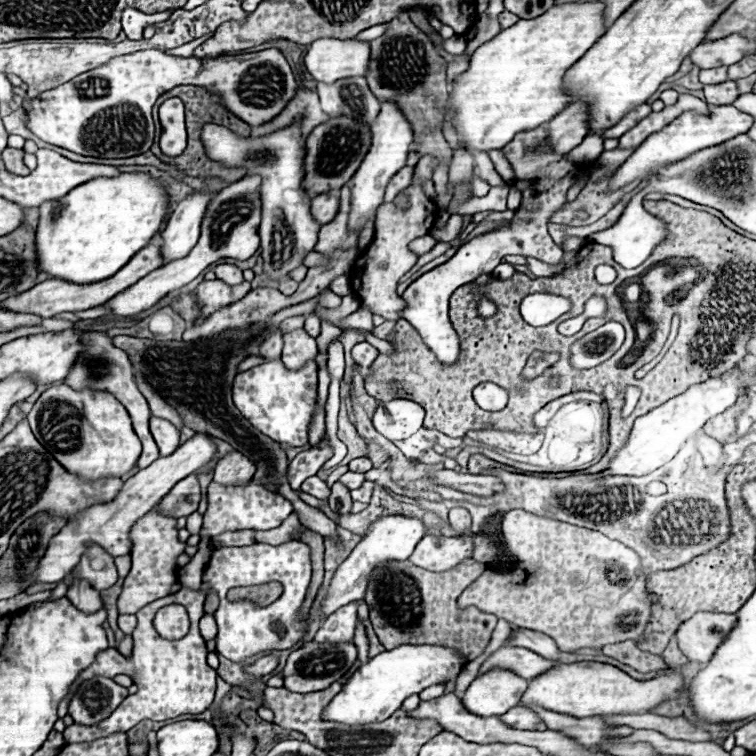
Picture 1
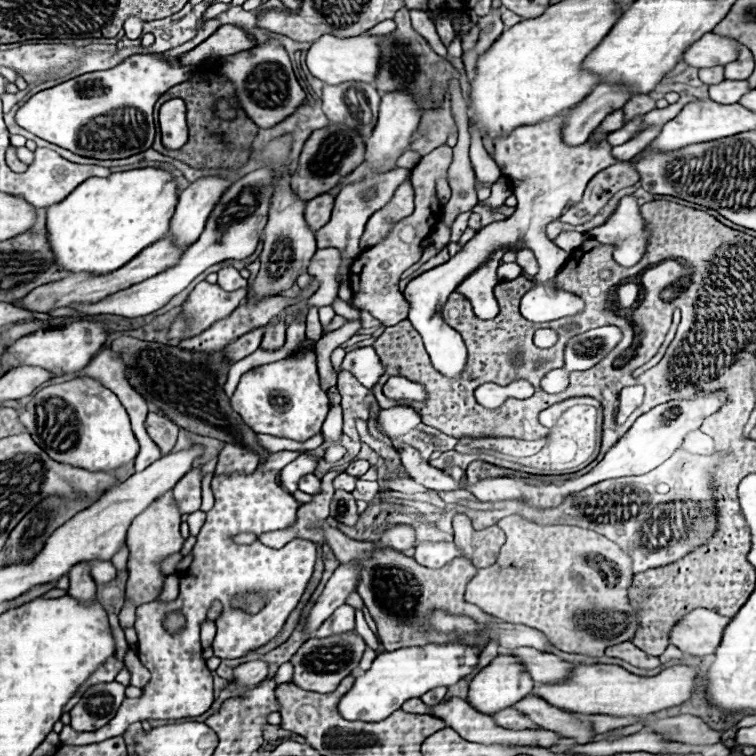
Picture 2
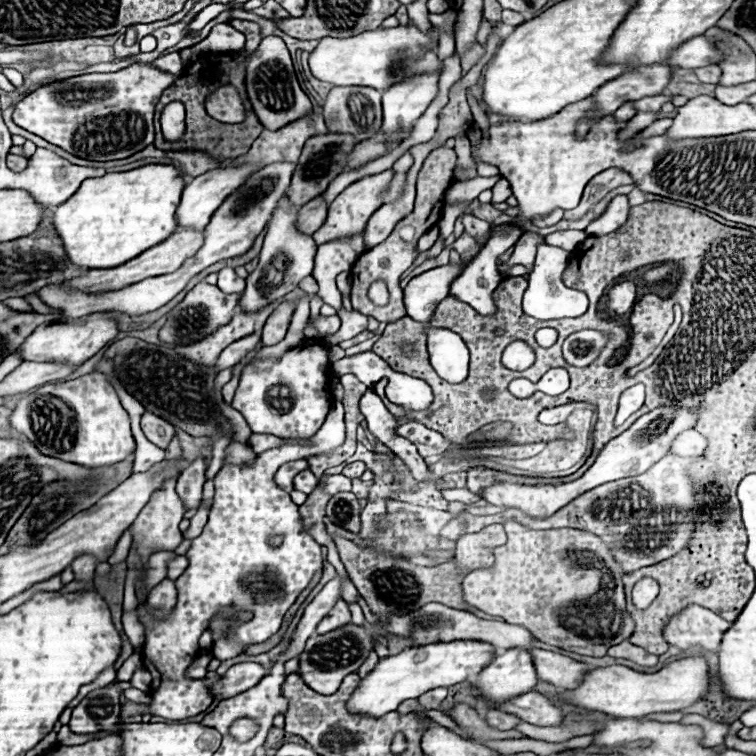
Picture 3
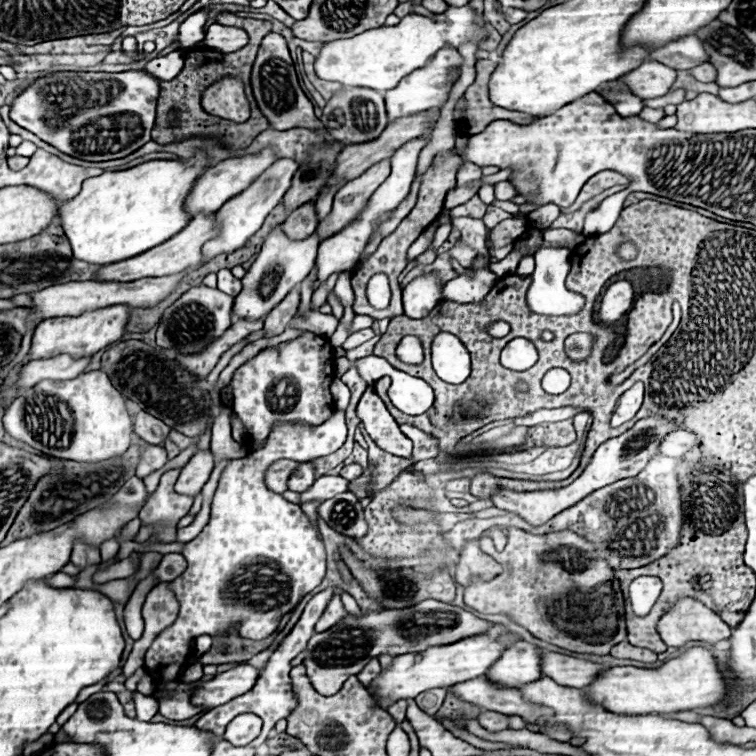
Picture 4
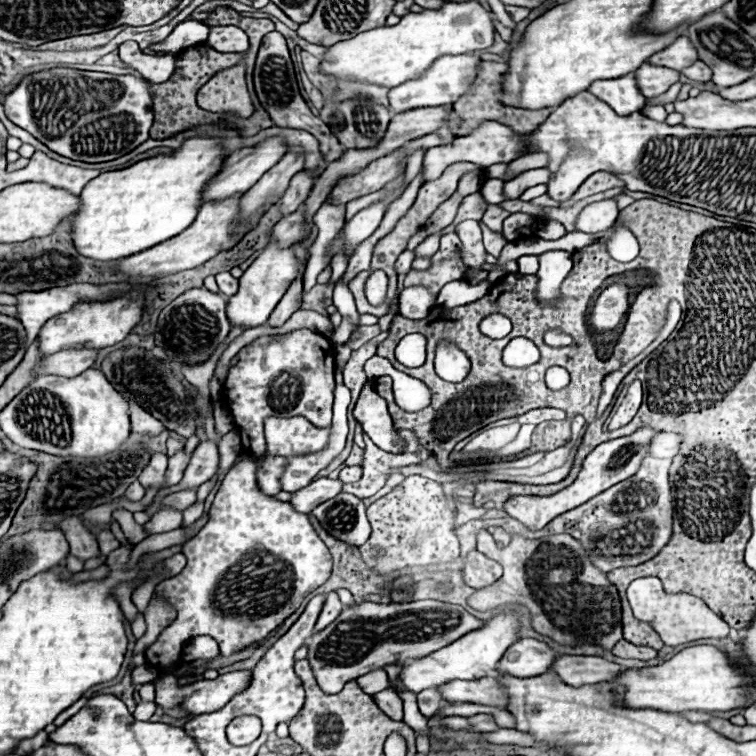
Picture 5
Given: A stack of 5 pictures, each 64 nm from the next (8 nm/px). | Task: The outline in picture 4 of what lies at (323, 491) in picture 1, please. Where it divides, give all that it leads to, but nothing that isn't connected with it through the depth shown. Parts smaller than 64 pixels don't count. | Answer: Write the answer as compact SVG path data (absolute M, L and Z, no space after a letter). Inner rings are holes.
M302 462L296 472L290 476L288 480L288 490L294 490L294 492L304 492L308 490L312 484L314 484L314 466L312 462Z

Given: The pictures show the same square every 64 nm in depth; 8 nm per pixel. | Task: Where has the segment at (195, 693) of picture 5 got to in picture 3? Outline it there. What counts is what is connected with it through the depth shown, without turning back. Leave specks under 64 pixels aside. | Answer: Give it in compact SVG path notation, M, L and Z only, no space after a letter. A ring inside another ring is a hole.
M242 662L242 664L232 666L220 678L220 682L210 688L210 692L212 692L214 698L218 698L218 696L232 698L232 696L242 694L242 692L250 690L252 686L256 686L264 676L266 676L266 670L260 664L256 664L256 662Z

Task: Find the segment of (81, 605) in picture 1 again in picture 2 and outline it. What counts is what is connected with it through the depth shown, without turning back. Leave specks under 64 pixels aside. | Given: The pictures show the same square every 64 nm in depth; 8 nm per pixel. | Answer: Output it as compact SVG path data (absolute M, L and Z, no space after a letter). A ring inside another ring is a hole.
M80 562L76 564L70 574L70 588L68 588L68 596L72 596L74 600L78 600L80 604L92 604L96 602L96 584L88 574L88 564Z

